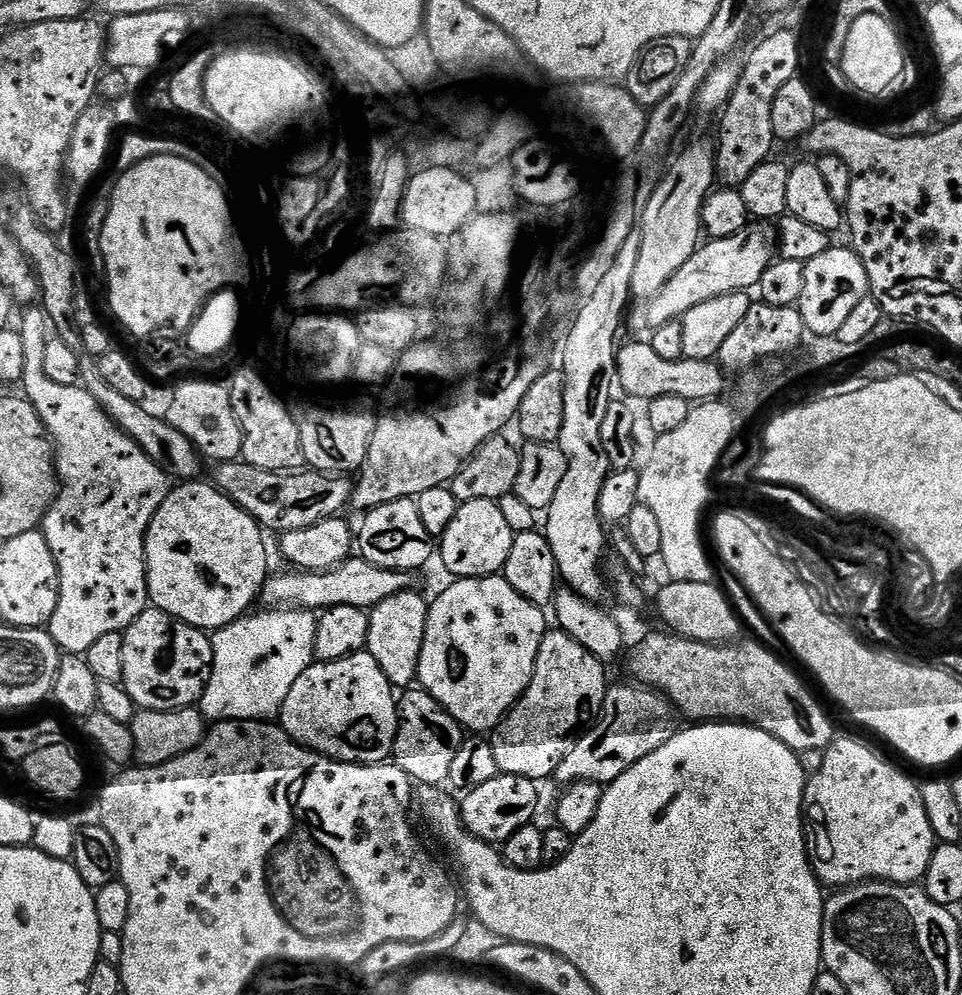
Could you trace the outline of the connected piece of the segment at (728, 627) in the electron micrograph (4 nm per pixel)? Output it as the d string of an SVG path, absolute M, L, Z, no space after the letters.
M670 580L656 596L656 612L664 619L667 631L703 644L731 644L742 629L742 621L727 593L713 581L682 582Z

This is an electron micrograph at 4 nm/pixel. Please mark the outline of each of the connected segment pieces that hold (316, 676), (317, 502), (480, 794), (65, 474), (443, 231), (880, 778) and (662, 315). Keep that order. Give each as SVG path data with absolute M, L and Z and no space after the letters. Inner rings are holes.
M367 650L355 652L353 656L334 662L313 662L304 671L302 678L294 682L290 694L286 694L278 723L296 743L331 760L345 760L347 764L383 764L392 755L396 731L400 725L398 696L372 655Z
M240 460L220 462L215 465L215 487L228 496L246 514L256 519L261 529L283 534L290 530L306 530L319 520L330 520L349 507L354 487L351 479L315 470L297 470L291 474L267 472Z
M503 774L490 778L478 786L478 790L463 793L460 805L460 823L465 832L477 836L479 840L493 846L503 845L514 830L522 830L522 826L533 823L537 819L536 807L540 804L540 792L537 781L521 776L505 776Z
M40 306L29 307L25 312L28 313L24 316L24 325L18 328L22 346L26 346L22 392L40 415L40 421L52 438L59 484L56 499L44 513L42 525L60 579L58 606L48 620L46 631L52 635L52 641L60 647L61 653L83 654L105 634L123 632L131 626L134 618L138 618L138 614L149 607L144 535L148 532L158 506L162 506L168 497L170 477L103 412L87 388L74 384L58 386L58 382L50 382L50 378L46 378L42 370L42 337L45 335L46 312Z
M424 169L408 181L400 206L403 227L410 232L421 232L449 238L455 232L463 233L477 215L475 188L463 171L454 169Z
M836 738L828 745L822 770L807 777L804 786L804 818L810 825L811 835L812 832L816 835L814 871L825 885L851 886L870 880L915 885L923 881L926 866L930 866L932 852L938 843L934 830L930 830L930 818L926 818L926 806L922 806L917 781L887 764L860 740Z
M752 222L732 237L712 238L701 243L690 262L678 270L654 299L647 301L649 329L666 326L666 322L683 321L686 313L694 306L702 306L702 302L755 289L777 256L778 228L772 222Z

